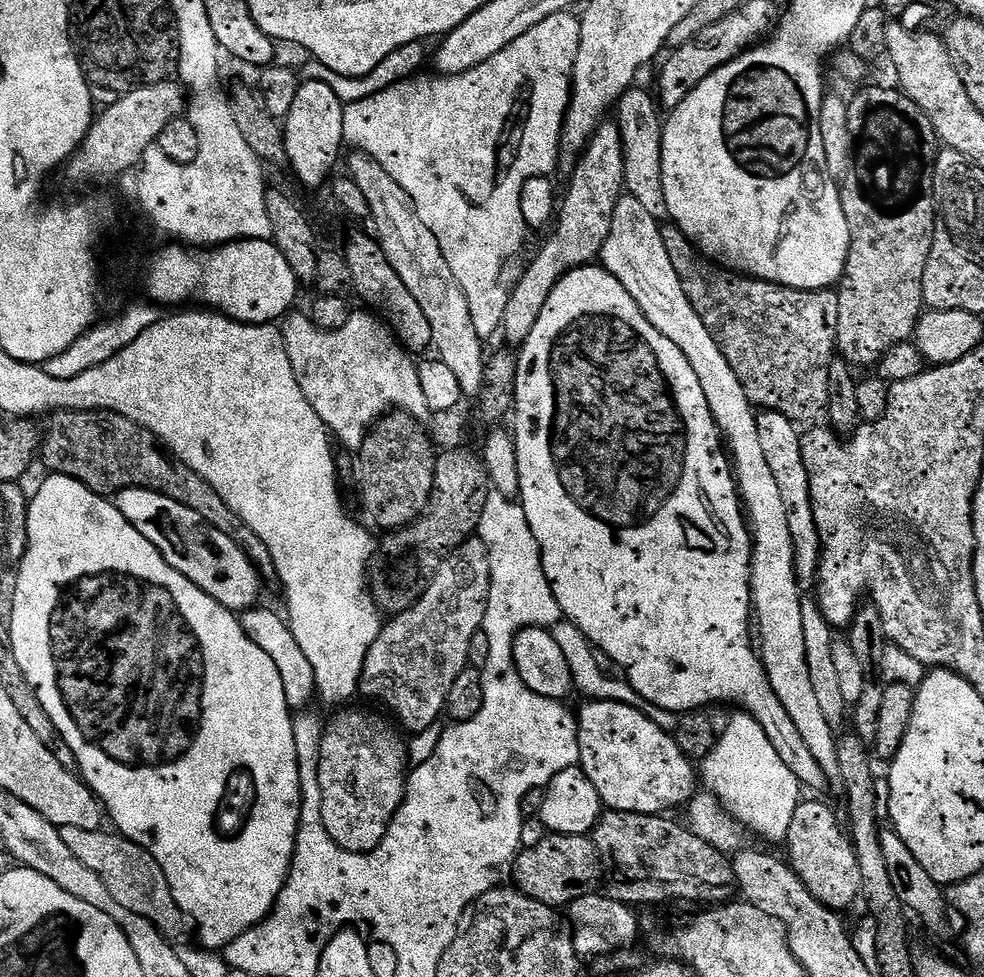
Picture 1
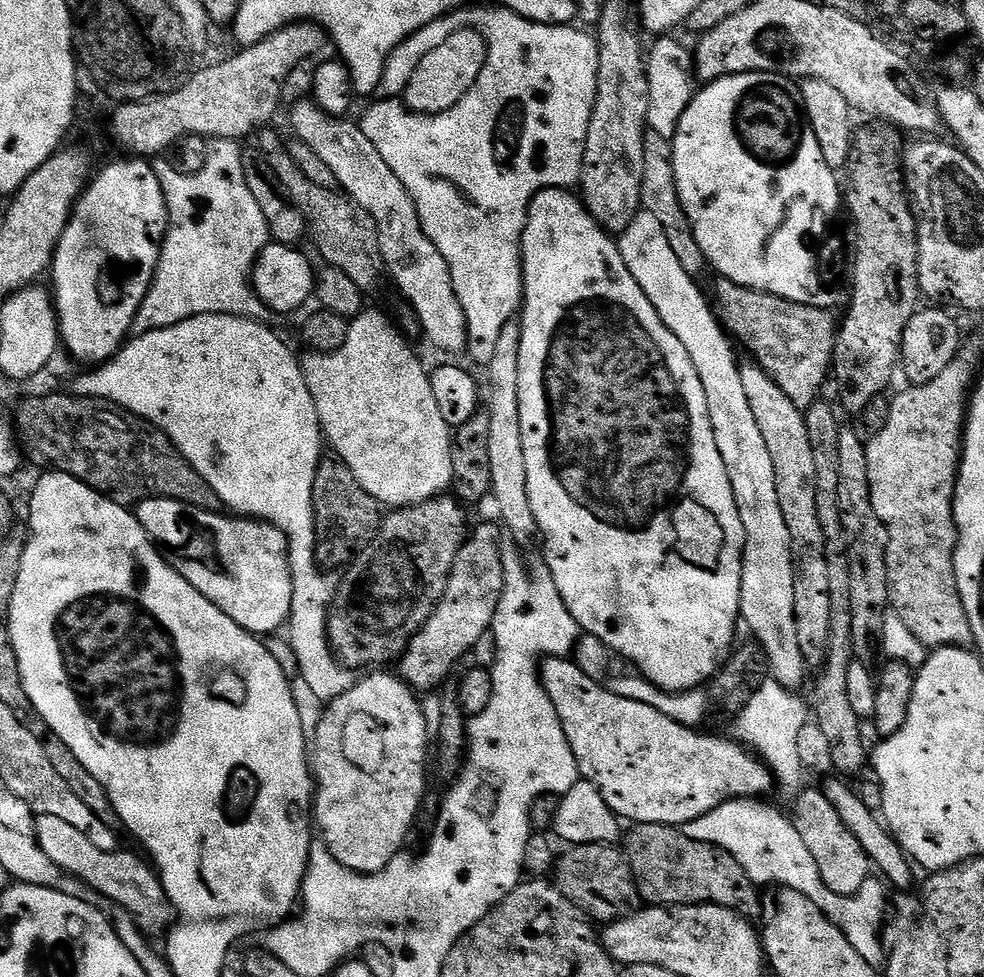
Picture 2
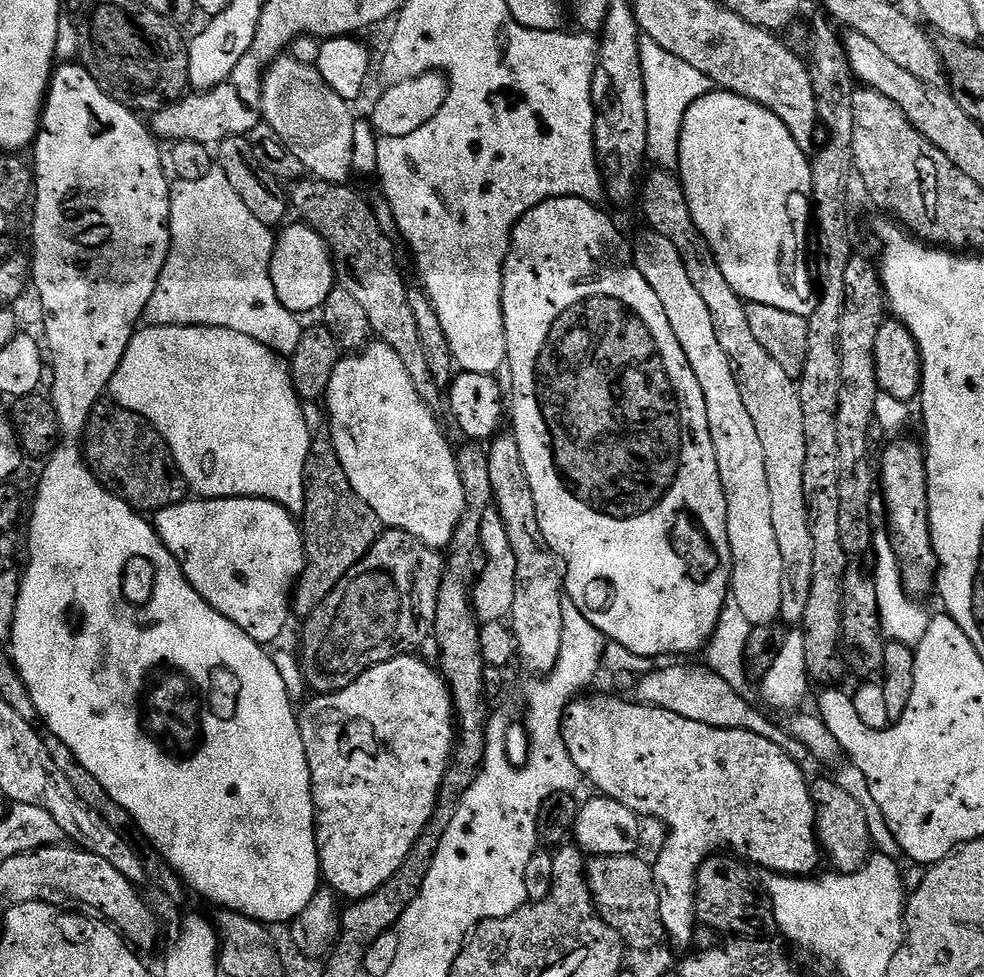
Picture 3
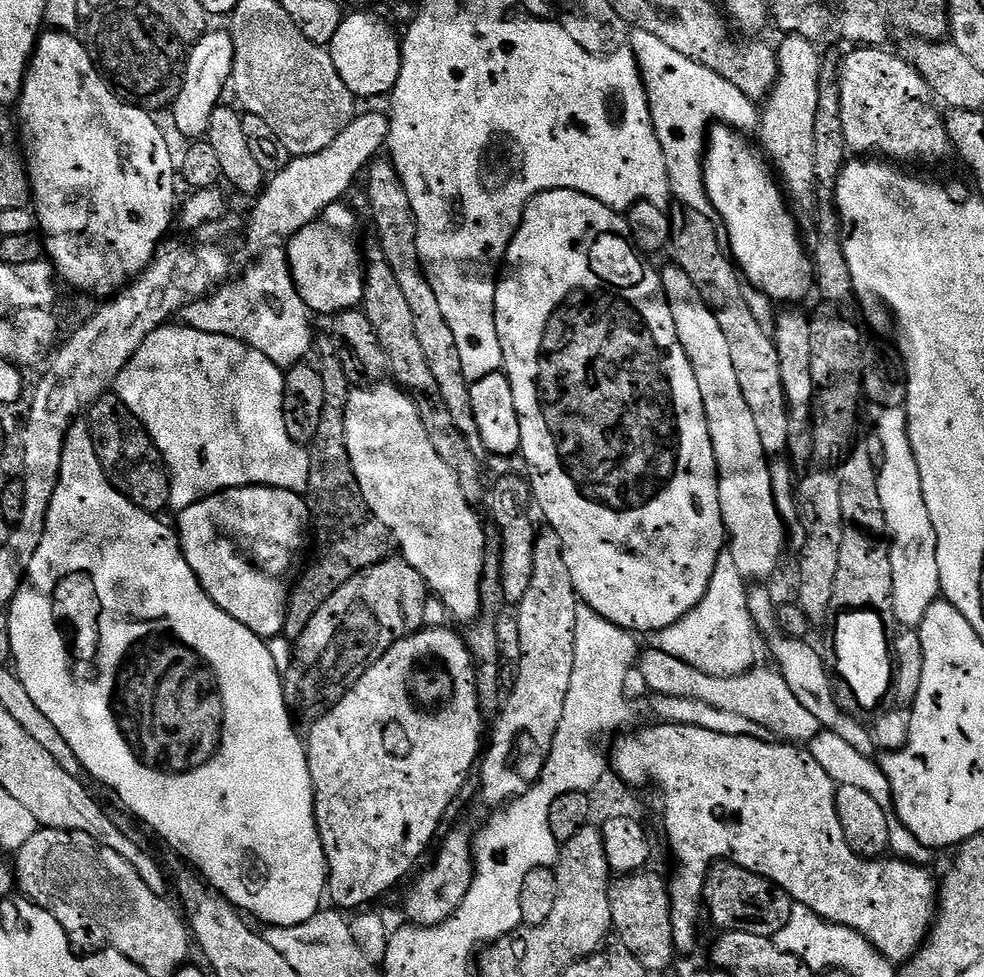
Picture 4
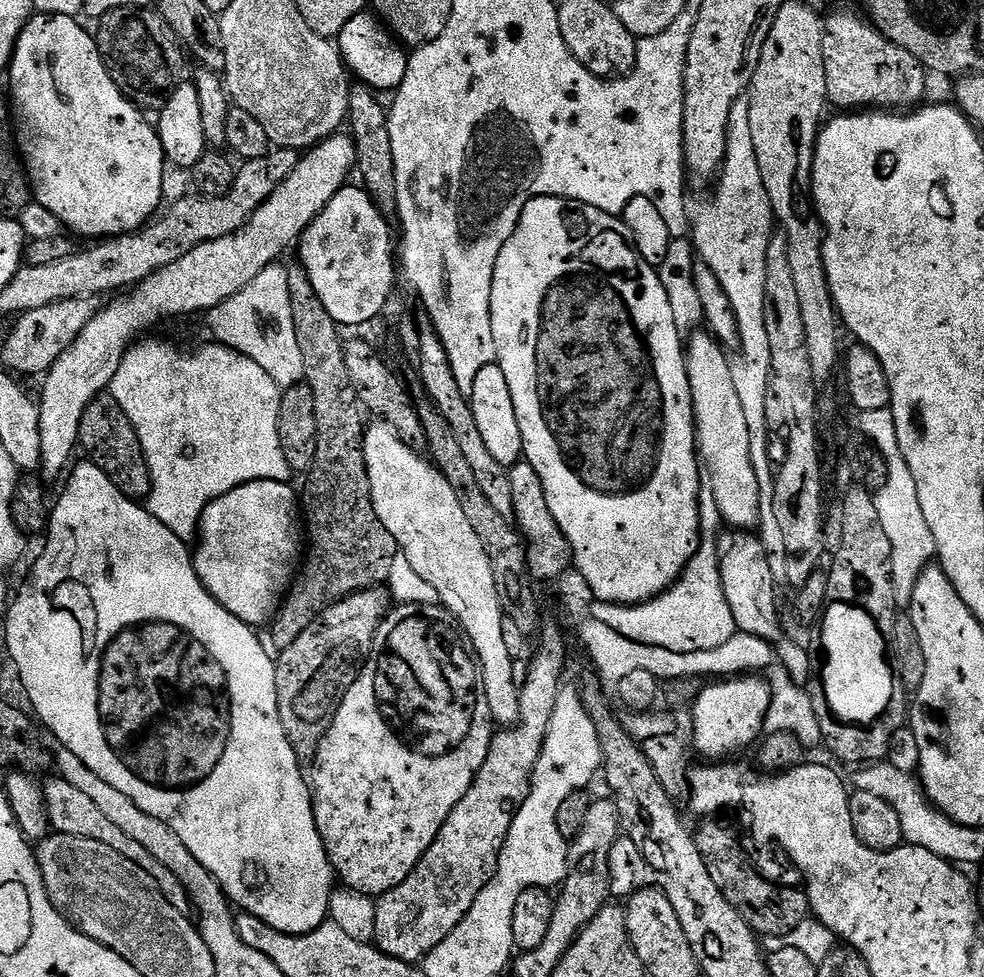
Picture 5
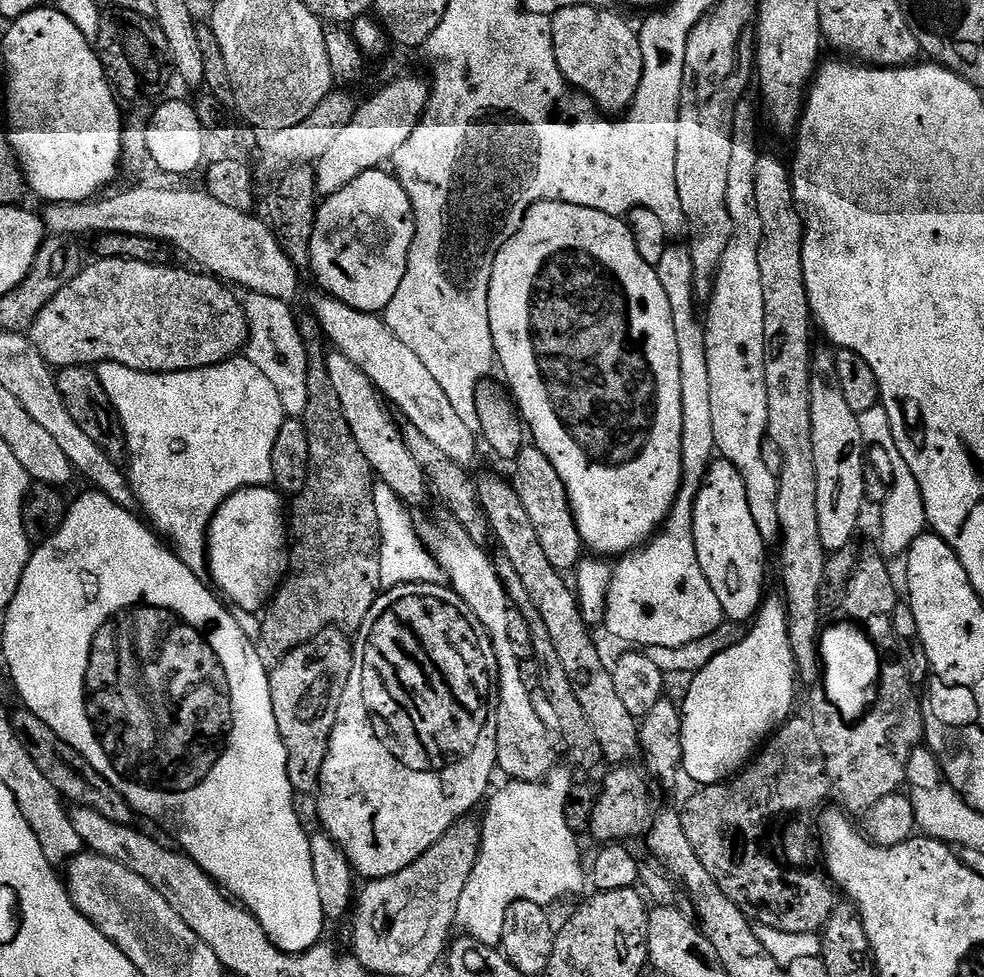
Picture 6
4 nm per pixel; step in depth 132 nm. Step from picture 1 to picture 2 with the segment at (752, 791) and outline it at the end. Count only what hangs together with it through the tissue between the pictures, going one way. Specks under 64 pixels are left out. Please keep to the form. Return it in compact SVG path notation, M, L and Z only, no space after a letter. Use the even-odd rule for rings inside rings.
M769 679L762 686L762 690L758 690L758 694L754 694L754 698L750 698L750 702L744 705L743 710L735 717L736 733L735 739L743 744L745 748L754 752L760 759L767 764L772 771L775 783L780 784L786 791L796 794L801 791L804 780L804 760L800 757L800 735L804 732L804 723L809 723L810 708L804 700L795 691L783 688L777 680Z

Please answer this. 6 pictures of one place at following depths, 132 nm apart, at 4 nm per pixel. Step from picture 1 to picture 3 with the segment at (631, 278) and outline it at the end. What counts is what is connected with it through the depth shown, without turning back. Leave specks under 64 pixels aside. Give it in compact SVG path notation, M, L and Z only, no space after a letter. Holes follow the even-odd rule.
M651 230L645 233L645 236L634 240L636 269L642 274L642 278L646 278L646 282L650 282L654 294L658 294L658 299L662 301L662 310L666 310L666 318L670 318L670 330L674 330L674 338L678 338L694 370L694 378L698 378L698 386L702 386L702 394L706 398L706 418L710 422L710 438L714 442L718 474L726 498L726 526L732 551L731 599L738 602L742 614L746 614L746 618L754 626L776 624L780 620L782 606L782 554L778 550L774 522L770 519L770 482L766 478L766 458L762 458L762 441L758 439L758 430L754 430L754 418L750 418L746 405L742 403L742 394L738 394L738 382L730 358L726 350L722 350L718 334L714 334L714 318L710 318L706 302L702 302L698 290L694 290L694 282L690 282L690 274L686 274L682 254L678 254L670 238Z

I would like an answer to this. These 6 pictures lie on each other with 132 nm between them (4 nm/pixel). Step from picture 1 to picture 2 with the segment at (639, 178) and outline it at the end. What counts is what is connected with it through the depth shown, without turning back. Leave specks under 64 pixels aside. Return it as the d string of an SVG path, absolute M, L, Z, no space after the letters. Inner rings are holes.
M651 130L644 134L642 150L642 198L643 211L654 214L658 222L662 222L662 230L666 230L666 238L674 249L674 255L682 262L684 269L694 278L706 268L706 261L698 242L692 233L690 222L686 218L686 210L682 210L682 202L678 198L678 186L674 178L674 162L672 161L672 142L662 138L662 134Z

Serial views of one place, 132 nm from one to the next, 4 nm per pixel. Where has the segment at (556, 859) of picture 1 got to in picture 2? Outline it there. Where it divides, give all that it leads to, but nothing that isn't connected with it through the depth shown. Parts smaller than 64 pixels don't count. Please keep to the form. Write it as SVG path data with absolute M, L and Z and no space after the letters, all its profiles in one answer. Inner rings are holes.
M577 844L567 851L554 865L554 883L567 900L583 910L589 920L601 920L601 925L607 926L637 907L638 881L627 855L616 844Z

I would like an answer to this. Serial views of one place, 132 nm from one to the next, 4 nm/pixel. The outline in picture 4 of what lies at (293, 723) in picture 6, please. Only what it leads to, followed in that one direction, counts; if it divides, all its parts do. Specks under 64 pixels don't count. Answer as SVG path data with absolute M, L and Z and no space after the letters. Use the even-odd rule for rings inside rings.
M389 558L354 574L346 586L334 590L322 606L310 618L310 626L302 630L302 634L294 642L296 657L292 660L288 672L283 673L284 701L289 712L297 721L305 720L305 725L311 726L318 718L322 718L335 704L348 693L348 689L355 686L358 678L374 666L402 638L412 636L425 627L424 606L430 600L430 589L425 584L422 574L414 570L403 558Z

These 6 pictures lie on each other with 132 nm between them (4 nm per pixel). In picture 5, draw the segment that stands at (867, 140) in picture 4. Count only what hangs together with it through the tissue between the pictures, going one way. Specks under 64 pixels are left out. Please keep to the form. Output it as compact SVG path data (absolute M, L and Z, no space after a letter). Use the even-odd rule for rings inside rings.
M832 12L826 16L822 58L826 62L829 105L836 110L908 110L919 105L928 88L929 73L910 50L902 50L902 46L890 42L890 38L872 27L871 20L856 12Z

